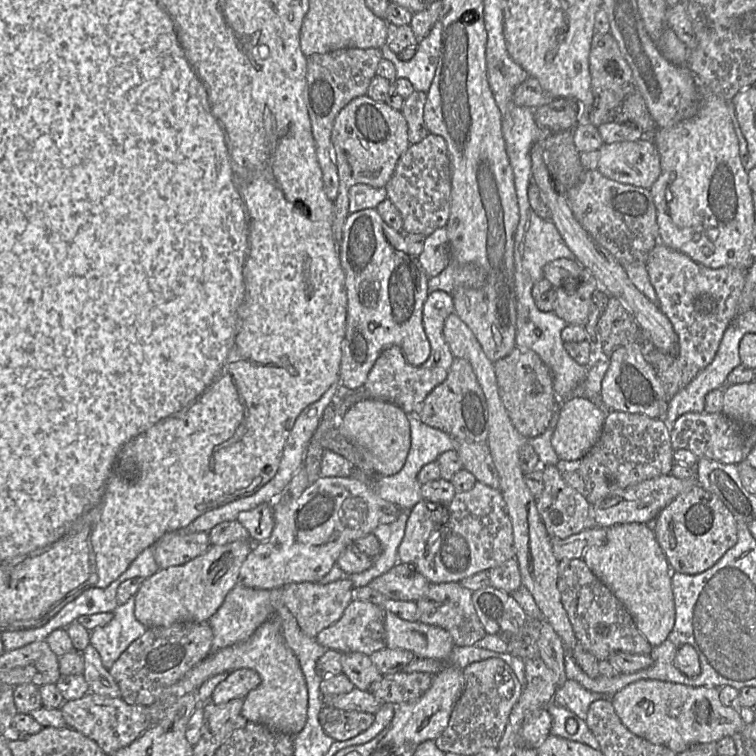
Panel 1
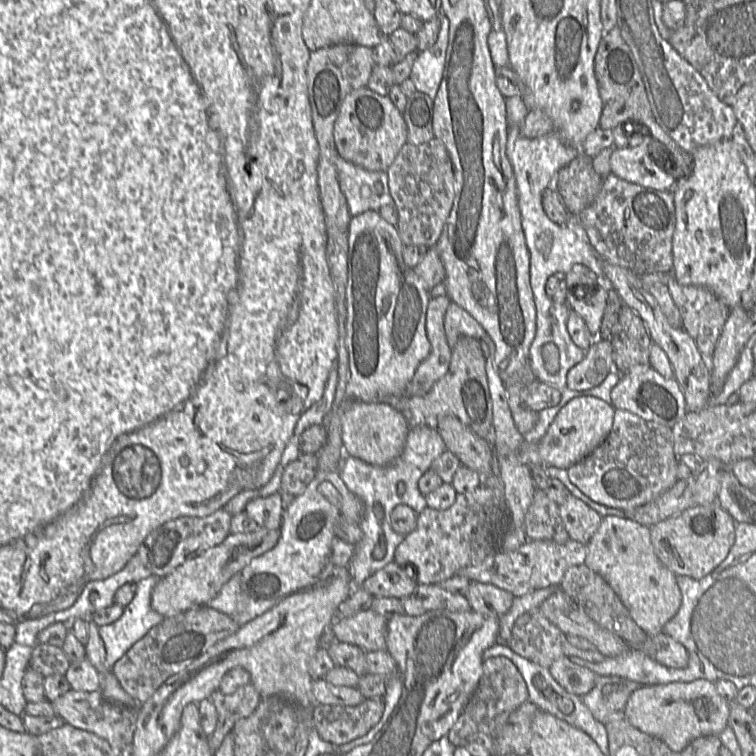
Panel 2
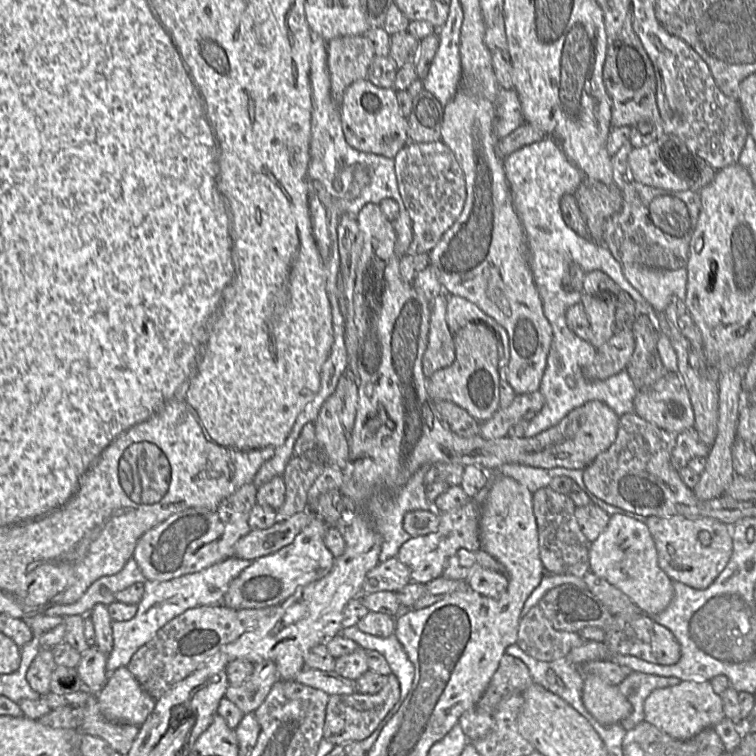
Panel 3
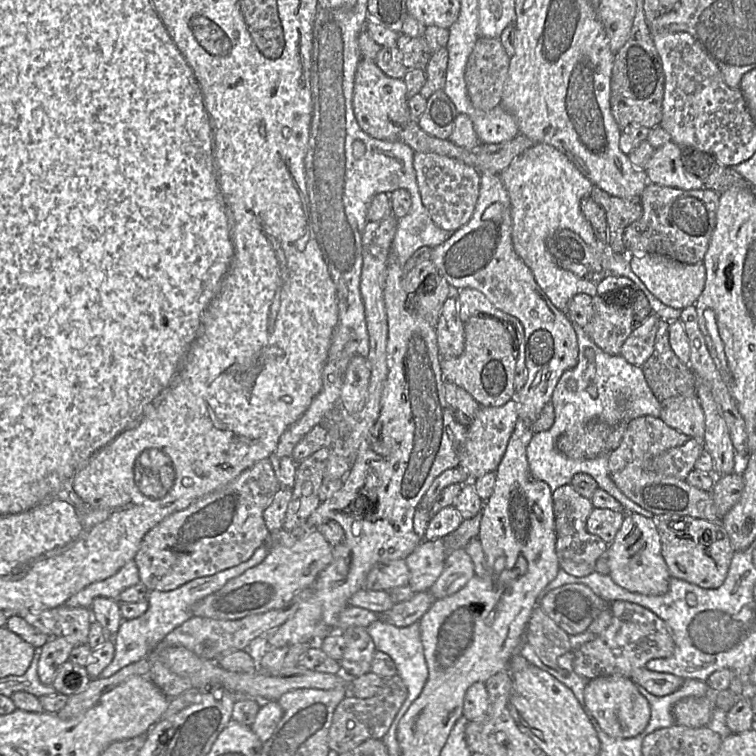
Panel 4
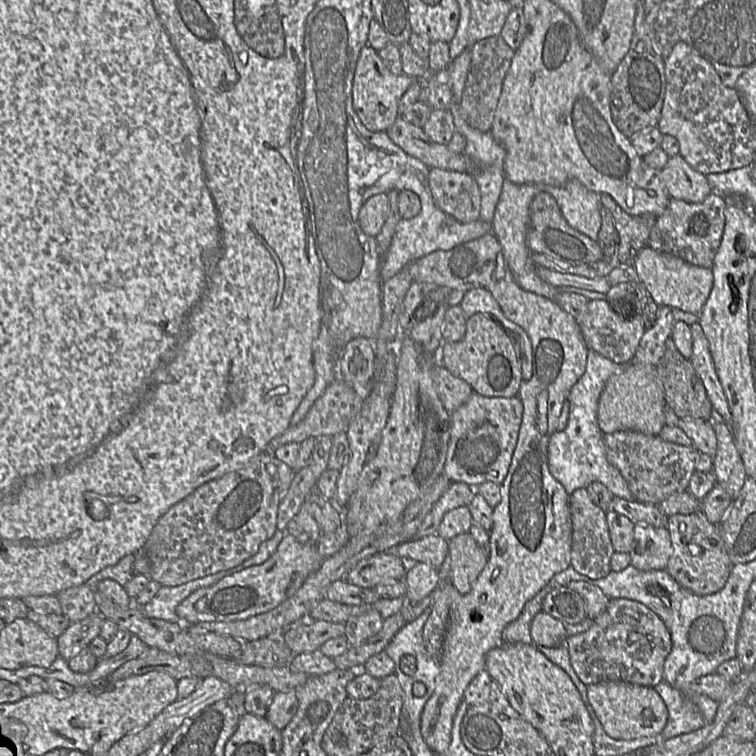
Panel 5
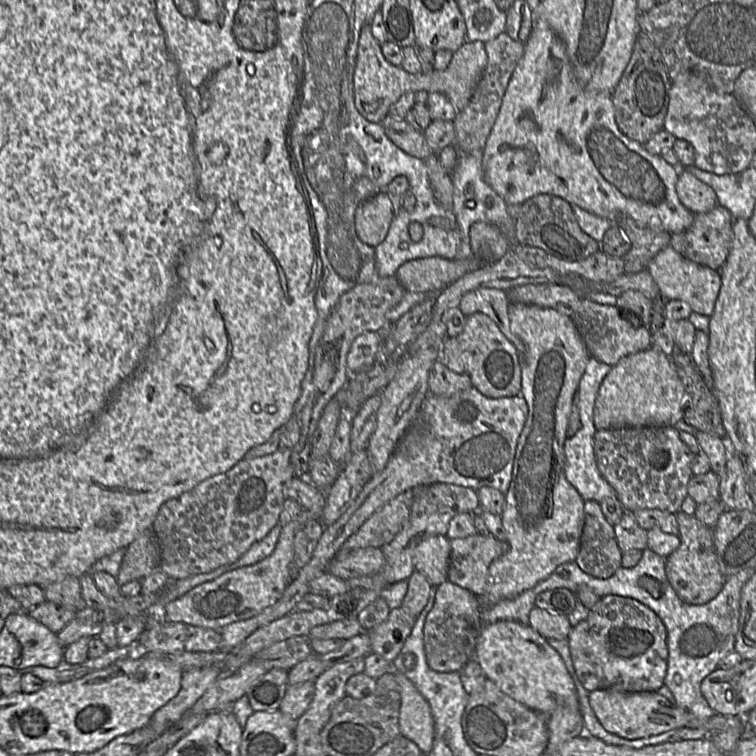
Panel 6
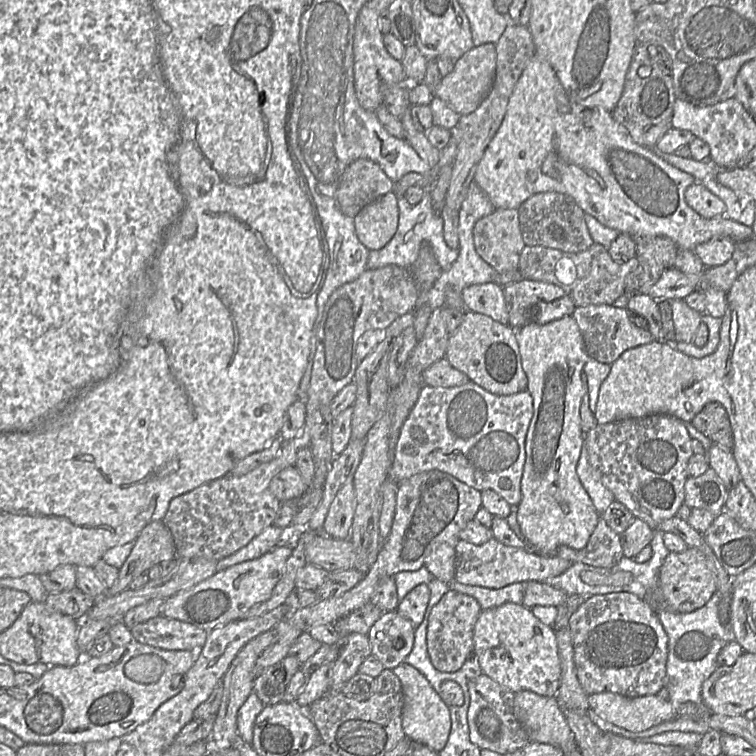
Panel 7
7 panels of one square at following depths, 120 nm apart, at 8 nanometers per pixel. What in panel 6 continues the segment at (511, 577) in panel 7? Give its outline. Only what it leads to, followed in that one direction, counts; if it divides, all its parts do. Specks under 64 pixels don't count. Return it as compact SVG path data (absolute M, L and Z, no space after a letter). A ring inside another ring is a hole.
M475 534L464 538L450 540L451 553L448 566L448 580L464 589L469 590L476 596L482 596L486 592L489 566L498 557L509 550L506 541L500 541L492 534Z

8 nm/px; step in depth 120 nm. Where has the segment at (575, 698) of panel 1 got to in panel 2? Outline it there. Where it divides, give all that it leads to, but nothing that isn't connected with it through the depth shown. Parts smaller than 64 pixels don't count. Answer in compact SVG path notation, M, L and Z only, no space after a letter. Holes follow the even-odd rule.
M598 676L594 687L582 696L582 701L596 720L605 723L612 712L624 711L630 694L641 686L618 676Z

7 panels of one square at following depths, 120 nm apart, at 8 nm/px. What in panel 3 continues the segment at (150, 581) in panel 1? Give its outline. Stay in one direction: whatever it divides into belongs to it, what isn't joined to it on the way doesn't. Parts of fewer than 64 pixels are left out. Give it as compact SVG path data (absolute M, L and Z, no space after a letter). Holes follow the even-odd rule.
M306 509L285 519L279 519L272 527L251 530L240 538L233 548L232 558L254 561L275 553L293 542L295 537L316 517Z

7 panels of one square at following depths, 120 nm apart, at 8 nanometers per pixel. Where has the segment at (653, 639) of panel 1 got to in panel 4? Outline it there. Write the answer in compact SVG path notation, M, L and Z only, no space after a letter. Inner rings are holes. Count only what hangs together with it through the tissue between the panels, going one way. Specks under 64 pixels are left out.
M625 513L621 528L605 554L609 576L620 587L643 595L663 595L668 592L671 575L661 553L661 541L654 519L637 513Z

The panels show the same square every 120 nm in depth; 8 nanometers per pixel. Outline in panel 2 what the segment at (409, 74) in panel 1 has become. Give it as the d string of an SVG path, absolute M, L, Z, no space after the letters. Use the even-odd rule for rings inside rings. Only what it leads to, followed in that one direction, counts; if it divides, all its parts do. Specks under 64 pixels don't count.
M440 14L440 30L434 45L418 52L409 79L413 81L416 91L427 94L434 99L441 83L445 54L449 37L449 20Z

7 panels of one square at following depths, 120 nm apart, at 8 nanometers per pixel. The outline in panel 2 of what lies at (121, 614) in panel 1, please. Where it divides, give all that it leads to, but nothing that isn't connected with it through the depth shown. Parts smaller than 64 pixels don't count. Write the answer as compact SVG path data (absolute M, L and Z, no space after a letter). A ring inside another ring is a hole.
M151 575L137 584L133 600L124 607L122 616L112 624L99 627L106 650L105 666L111 670L114 664L164 617L151 606L151 593L162 577Z

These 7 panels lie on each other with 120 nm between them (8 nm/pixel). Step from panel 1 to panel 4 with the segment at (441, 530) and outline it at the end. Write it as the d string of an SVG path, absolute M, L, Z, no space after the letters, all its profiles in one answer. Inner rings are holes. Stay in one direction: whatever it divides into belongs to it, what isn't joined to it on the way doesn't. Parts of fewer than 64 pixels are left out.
M443 539L423 540L404 561L413 593L428 591L444 568L447 556Z

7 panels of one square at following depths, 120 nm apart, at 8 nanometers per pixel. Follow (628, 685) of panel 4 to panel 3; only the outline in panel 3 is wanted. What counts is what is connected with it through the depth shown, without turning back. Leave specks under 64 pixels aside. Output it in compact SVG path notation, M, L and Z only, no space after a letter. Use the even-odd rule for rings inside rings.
M595 674L584 675L582 702L587 711L602 725L617 724L632 712L632 705L617 685L612 685Z

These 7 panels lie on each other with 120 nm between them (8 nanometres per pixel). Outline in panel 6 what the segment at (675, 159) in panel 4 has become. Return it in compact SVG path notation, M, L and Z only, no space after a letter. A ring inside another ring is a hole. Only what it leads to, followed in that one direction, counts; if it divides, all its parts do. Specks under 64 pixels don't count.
M679 167L676 192L683 206L693 214L708 212L718 204L715 191L684 167Z

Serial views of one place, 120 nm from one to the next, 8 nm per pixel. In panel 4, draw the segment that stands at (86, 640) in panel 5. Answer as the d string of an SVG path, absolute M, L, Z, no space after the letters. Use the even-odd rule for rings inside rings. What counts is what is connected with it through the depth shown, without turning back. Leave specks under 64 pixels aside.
M57 636L50 638L41 647L37 673L43 684L49 685L53 682L57 670L68 660L74 646L65 637Z

